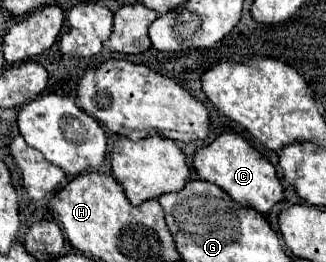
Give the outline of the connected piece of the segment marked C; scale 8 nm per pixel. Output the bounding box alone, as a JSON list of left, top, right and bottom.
[193,133,283,213]

